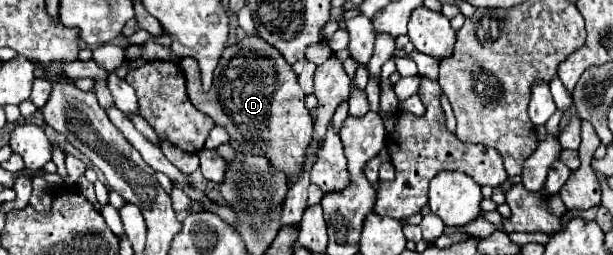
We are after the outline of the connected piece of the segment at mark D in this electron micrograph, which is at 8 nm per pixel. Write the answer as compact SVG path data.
M244 37L242 43L228 45L220 57L214 73L214 83L208 93L200 89L198 65L186 57L180 69L188 83L188 97L192 105L210 115L216 125L224 127L230 139L242 145L242 153L264 153L274 169L286 173L288 183L300 173L304 153L312 137L314 119L304 107L304 93L298 85L296 73L280 55L278 49L268 45L262 37Z

